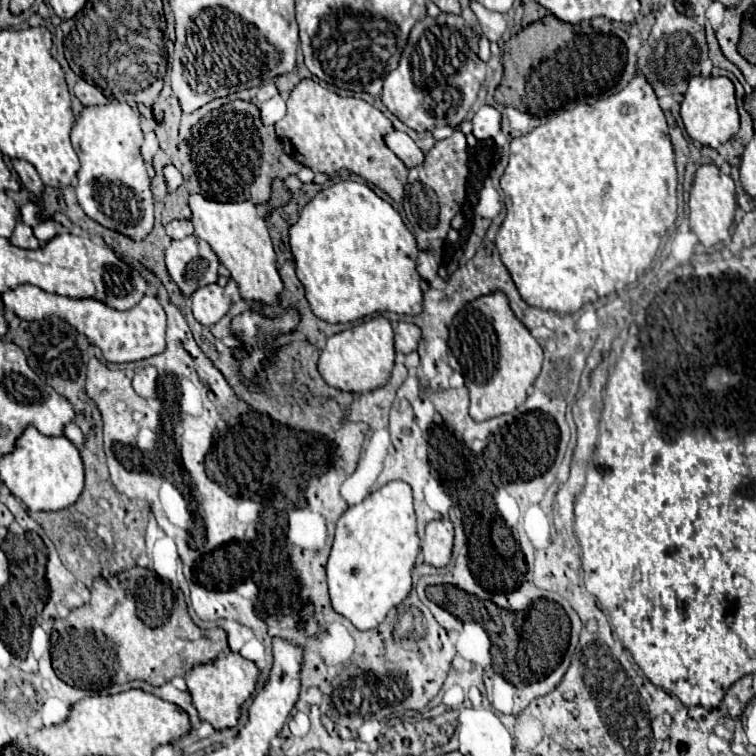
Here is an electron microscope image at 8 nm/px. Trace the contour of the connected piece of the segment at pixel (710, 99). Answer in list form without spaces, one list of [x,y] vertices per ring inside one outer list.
[[[691,77],[687,93],[681,103],[681,119],[693,141],[717,149],[721,143],[729,141],[739,131],[739,113],[735,105],[735,89],[727,77]]]

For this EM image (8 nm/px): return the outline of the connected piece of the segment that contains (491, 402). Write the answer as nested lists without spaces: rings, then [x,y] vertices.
[[[501,291],[473,299],[455,315],[449,327],[449,347],[461,365],[471,399],[469,413],[475,421],[485,421],[519,407],[543,365],[541,345],[513,315],[507,295]]]

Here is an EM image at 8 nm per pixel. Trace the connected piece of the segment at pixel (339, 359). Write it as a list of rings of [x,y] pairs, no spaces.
[[[377,315],[329,337],[325,347],[321,349],[319,373],[331,387],[337,387],[341,391],[367,393],[387,383],[387,379],[391,377],[393,363],[395,363],[395,331],[389,319]]]

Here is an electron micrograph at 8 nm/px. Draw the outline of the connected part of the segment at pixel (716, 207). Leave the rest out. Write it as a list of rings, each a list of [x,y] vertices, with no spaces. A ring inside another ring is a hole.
[[[701,165],[695,173],[693,187],[689,193],[689,221],[691,231],[699,237],[705,247],[719,243],[723,237],[729,237],[729,227],[735,217],[735,185],[729,175],[721,175],[721,171],[711,165]]]

